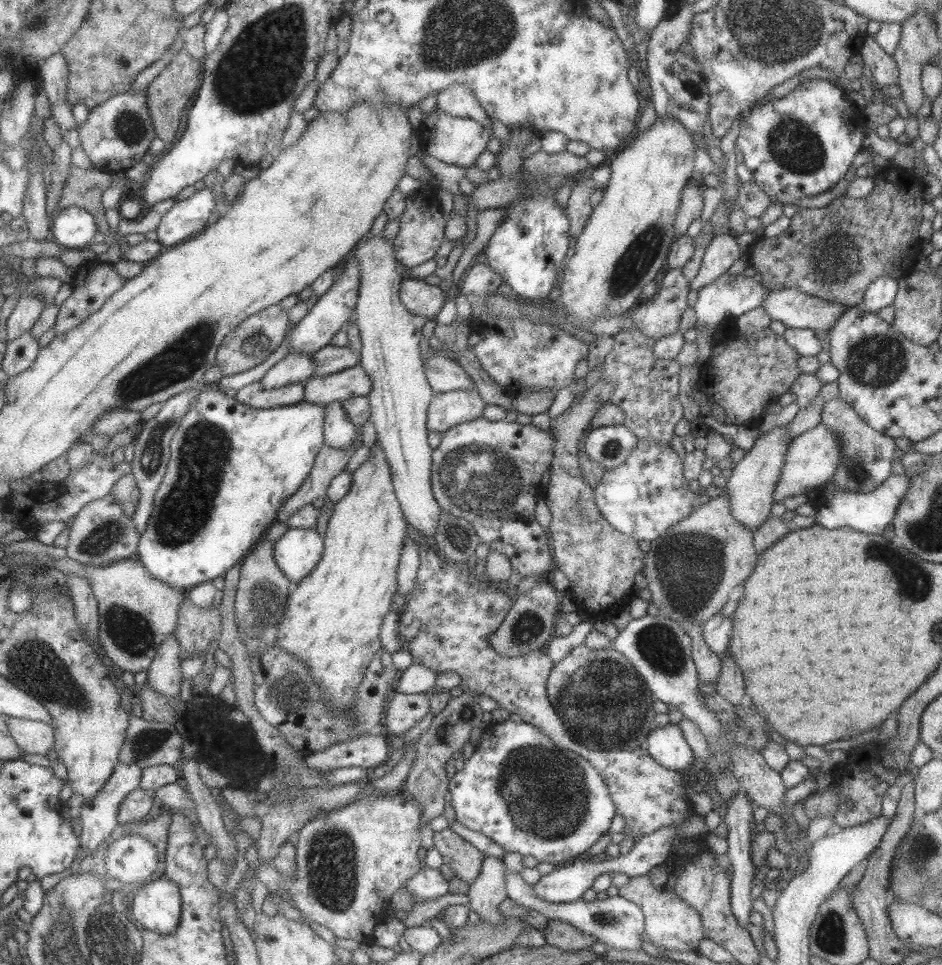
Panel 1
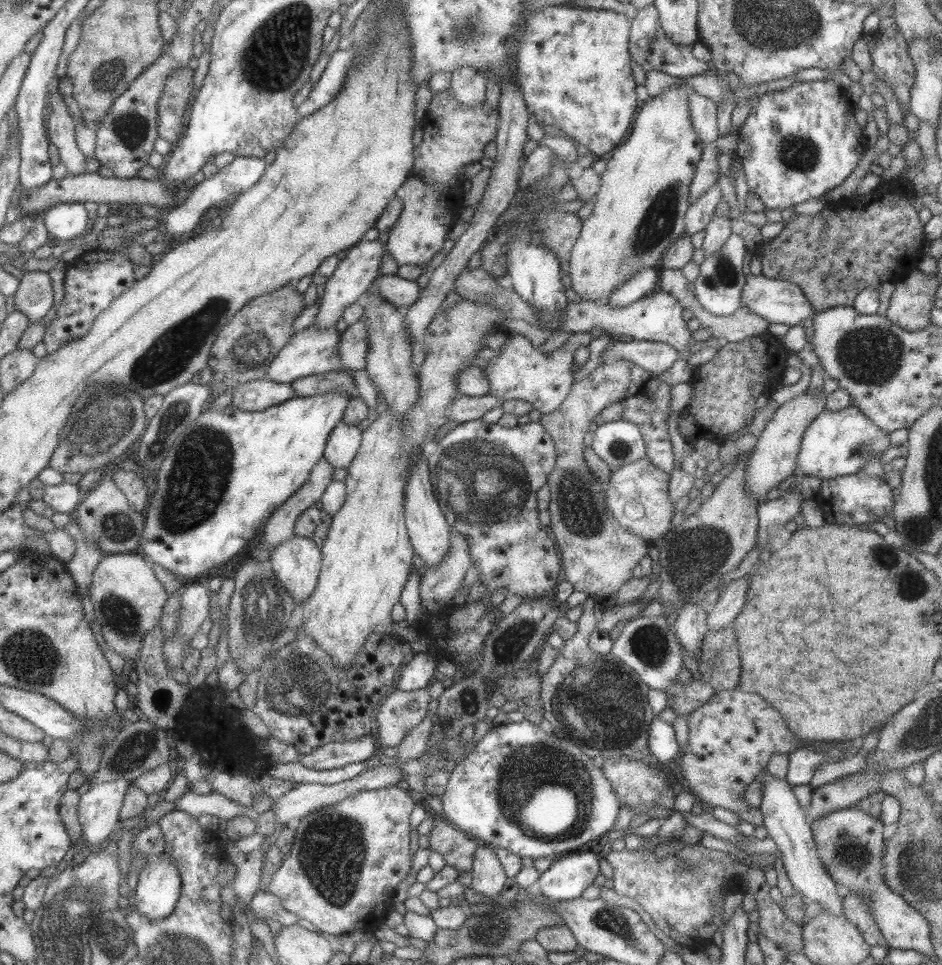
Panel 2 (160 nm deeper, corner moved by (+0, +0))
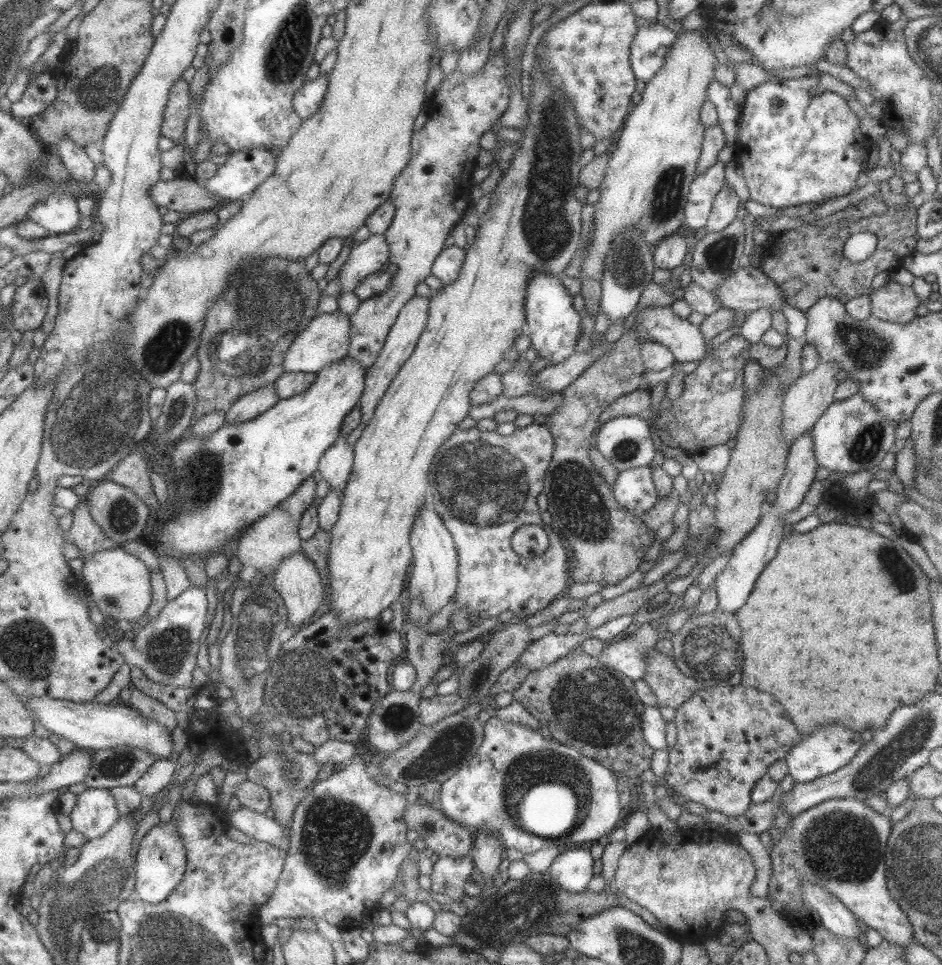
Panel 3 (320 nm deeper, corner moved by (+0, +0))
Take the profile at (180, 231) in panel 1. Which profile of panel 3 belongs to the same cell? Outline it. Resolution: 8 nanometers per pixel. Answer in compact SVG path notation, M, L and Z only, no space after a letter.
M242 148L230 151L225 162L203 185L220 199L244 200L261 182L273 174L276 158L266 148Z

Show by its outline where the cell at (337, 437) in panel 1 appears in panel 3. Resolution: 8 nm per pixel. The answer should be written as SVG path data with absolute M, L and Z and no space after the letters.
M339 436L318 462L317 470L329 486L329 491L343 492L352 470L352 462L353 446L347 444L346 436Z

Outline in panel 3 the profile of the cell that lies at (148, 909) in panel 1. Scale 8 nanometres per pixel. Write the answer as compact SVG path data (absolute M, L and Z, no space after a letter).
M170 821L158 822L149 828L138 844L134 856L136 883L134 897L147 904L159 904L167 898L175 885L183 878L186 867L186 850L176 831L175 825Z

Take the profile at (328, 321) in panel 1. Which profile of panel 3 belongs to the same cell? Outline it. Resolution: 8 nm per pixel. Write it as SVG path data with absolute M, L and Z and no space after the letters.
M370 234L365 241L352 244L347 259L337 273L340 292L352 292L364 276L377 272L388 262L388 254L388 242L383 234Z

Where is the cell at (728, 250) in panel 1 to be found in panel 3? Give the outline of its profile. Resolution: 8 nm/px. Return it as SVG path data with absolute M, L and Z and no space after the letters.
M723 184L712 197L711 208L704 228L707 232L719 232L735 218L735 210L740 206L741 201L735 195L735 191L726 184Z

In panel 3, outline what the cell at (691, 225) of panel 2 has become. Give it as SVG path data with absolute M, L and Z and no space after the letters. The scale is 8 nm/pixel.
M716 160L709 168L697 173L689 185L684 204L683 222L689 229L704 228L713 200L712 196L723 186L724 163Z

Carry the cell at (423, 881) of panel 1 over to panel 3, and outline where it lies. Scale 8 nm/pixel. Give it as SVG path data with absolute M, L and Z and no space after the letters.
M467 853L462 857L438 857L432 864L430 890L438 898L443 898L445 888L463 886L465 878L473 872L473 861Z

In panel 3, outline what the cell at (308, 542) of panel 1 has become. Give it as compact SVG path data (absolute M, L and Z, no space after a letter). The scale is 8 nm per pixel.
M296 552L281 561L273 575L273 588L279 593L283 606L287 611L288 633L296 631L301 624L305 624L313 616L313 612L322 605L324 588L321 577L315 565L302 553Z

